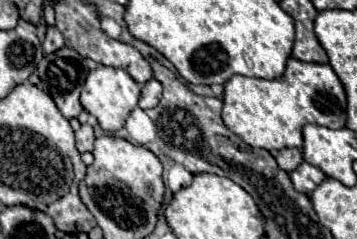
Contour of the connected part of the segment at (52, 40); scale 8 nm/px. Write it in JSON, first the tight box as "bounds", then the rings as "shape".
{"bounds":[43,26,63,52],"shape":[[[47,26],[47,34],[45,34],[45,40],[43,40],[43,50],[45,52],[55,52],[63,46],[63,36],[61,32],[55,28],[55,26]]]}

